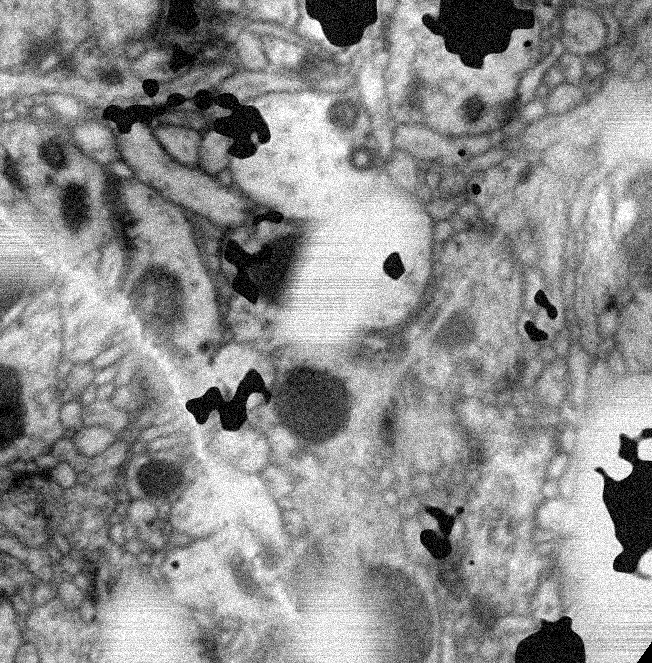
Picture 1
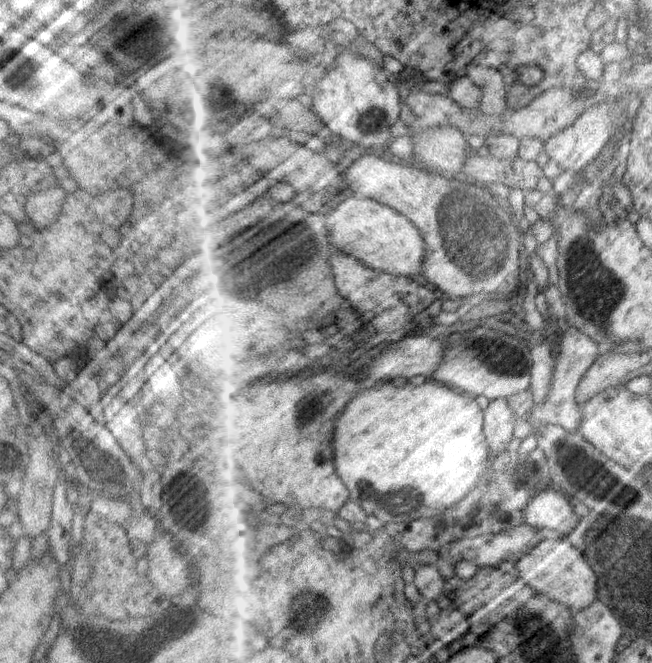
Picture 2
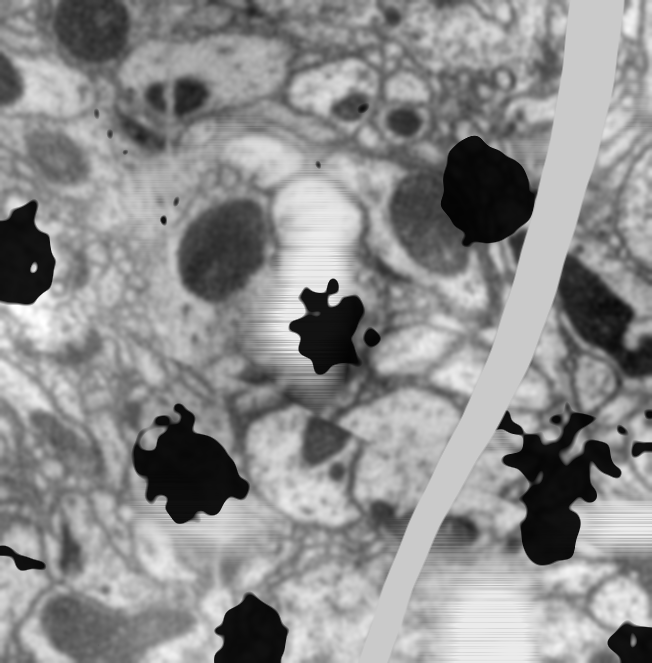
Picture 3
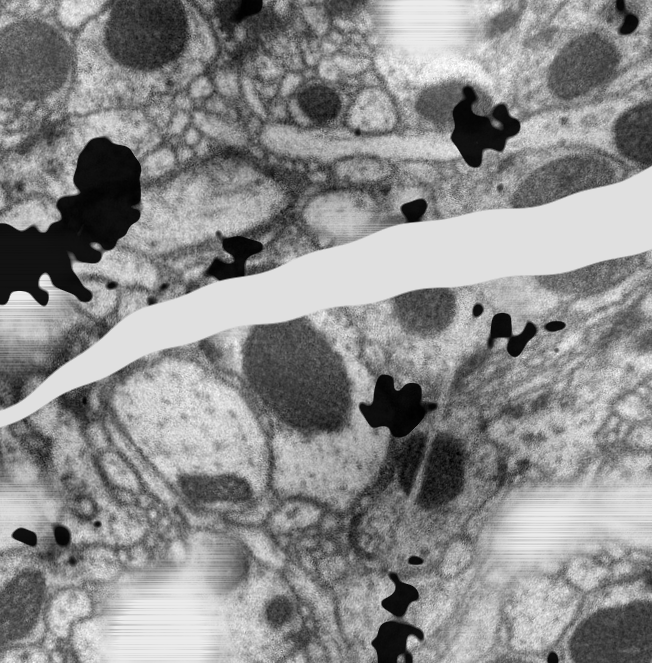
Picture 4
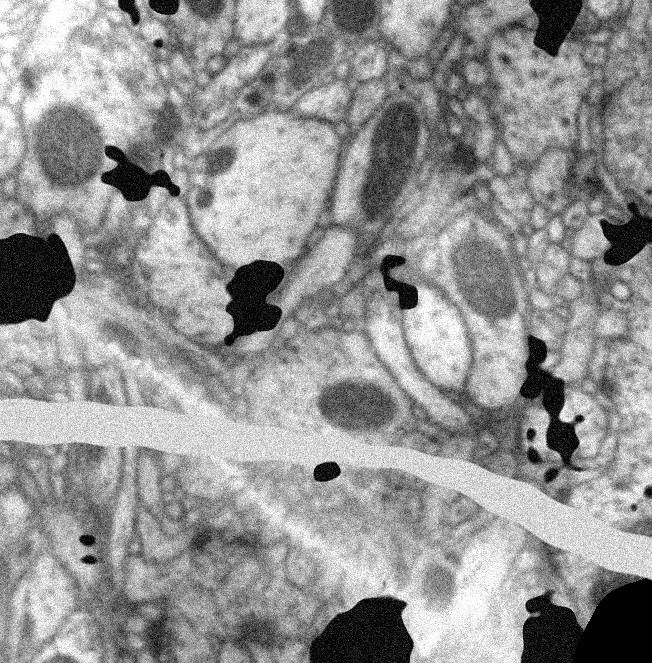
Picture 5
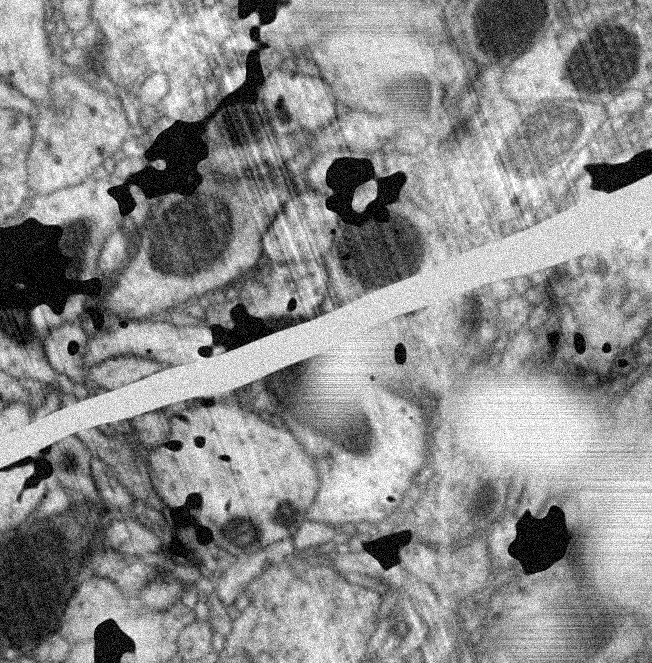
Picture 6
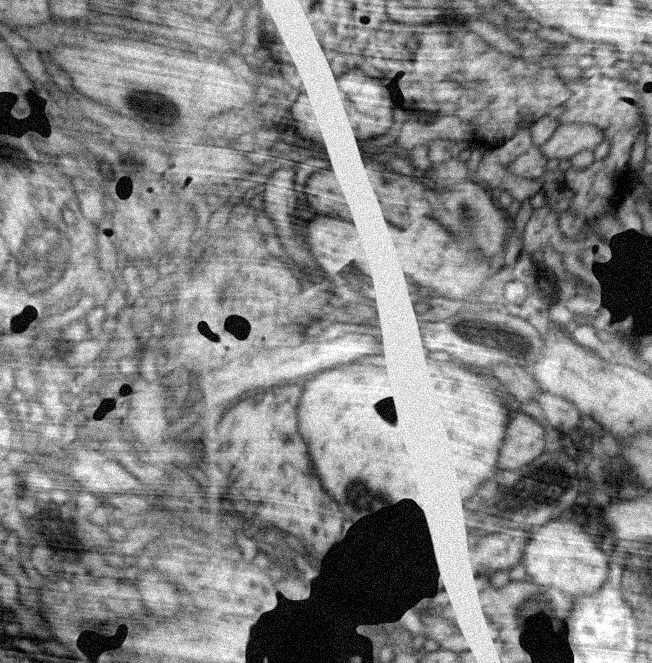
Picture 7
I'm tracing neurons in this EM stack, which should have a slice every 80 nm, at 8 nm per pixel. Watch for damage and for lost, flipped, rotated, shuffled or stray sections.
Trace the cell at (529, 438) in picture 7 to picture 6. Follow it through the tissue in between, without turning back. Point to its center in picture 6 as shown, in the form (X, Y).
(149, 429)

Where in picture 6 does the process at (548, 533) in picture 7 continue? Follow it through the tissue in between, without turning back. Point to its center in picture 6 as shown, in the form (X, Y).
(94, 606)

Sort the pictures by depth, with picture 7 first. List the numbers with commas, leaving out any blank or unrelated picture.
7, 5, 2, 3, 6, 1, 4

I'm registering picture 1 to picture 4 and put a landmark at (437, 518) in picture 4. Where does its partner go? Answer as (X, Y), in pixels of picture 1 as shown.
(486, 310)

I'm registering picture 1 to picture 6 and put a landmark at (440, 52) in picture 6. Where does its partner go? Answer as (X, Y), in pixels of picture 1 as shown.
(271, 629)

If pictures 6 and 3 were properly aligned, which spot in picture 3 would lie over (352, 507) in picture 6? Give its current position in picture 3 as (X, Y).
(320, 501)

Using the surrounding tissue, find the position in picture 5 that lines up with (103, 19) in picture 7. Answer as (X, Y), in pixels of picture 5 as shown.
(465, 658)

